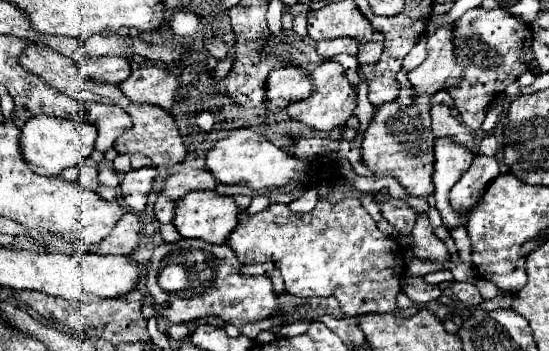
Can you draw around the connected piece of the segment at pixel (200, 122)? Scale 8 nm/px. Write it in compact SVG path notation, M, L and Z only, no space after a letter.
M200 111L200 113L196 113L196 125L202 131L212 131L214 129L214 113L212 111Z

